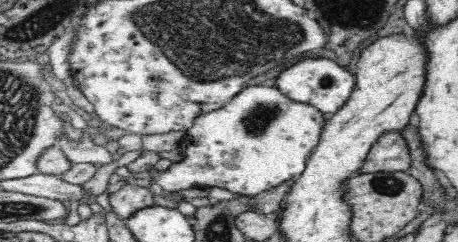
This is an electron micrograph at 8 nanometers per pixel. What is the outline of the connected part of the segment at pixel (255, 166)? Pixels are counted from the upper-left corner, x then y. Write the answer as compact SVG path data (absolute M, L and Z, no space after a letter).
M246 85L226 106L201 114L181 145L183 158L166 170L150 168L150 179L173 193L186 188L220 186L232 193L257 195L270 187L295 180L321 142L326 115L317 108L294 102L276 87Z

